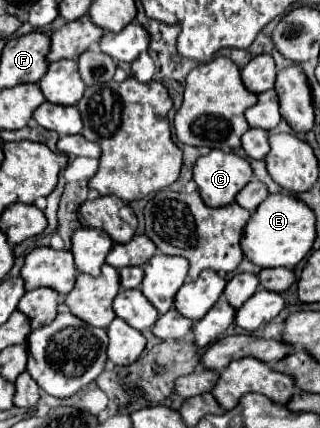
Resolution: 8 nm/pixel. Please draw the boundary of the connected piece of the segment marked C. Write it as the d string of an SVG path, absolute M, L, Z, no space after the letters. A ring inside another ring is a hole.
M211 150L193 166L193 180L199 186L203 202L211 208L235 202L235 196L247 186L251 176L249 160L233 152Z

